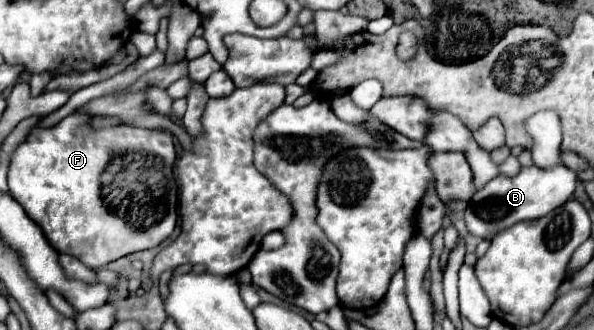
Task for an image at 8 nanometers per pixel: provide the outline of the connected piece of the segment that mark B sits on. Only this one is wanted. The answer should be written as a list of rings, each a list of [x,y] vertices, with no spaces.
[[[532,165],[532,167],[522,167],[522,171],[516,177],[498,175],[490,183],[486,183],[480,191],[476,191],[470,203],[466,205],[466,215],[464,215],[466,227],[472,235],[478,235],[482,239],[492,239],[498,231],[504,231],[504,227],[510,227],[518,221],[540,219],[542,215],[564,205],[572,197],[576,179],[578,175],[566,165],[558,165],[552,169],[540,169]]]

